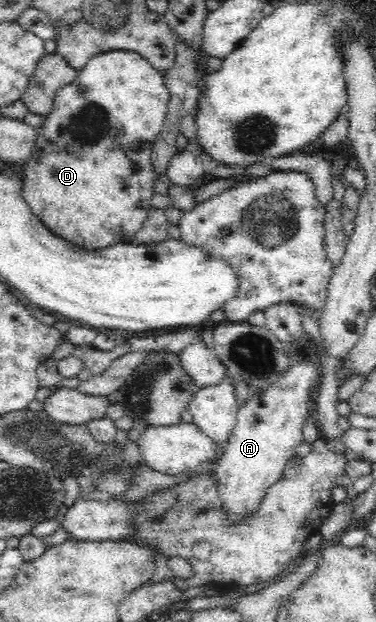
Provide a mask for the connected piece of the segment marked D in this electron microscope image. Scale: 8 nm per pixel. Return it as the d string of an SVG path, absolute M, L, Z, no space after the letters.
M110 50L106 53L99 53L82 69L78 70L75 81L57 90L57 98L53 104L53 110L46 115L41 126L37 129L37 140L33 146L33 154L25 163L25 174L22 179L23 198L29 205L31 212L39 217L39 220L46 226L48 231L62 240L70 242L81 250L103 250L113 244L127 244L133 241L136 232L141 230L142 224L147 220L148 212L153 206L150 201L154 193L154 182L157 175L152 165L152 148L157 135L160 133L167 116L170 102L170 92L165 85L164 73L158 71L147 59L139 53L126 50Z

